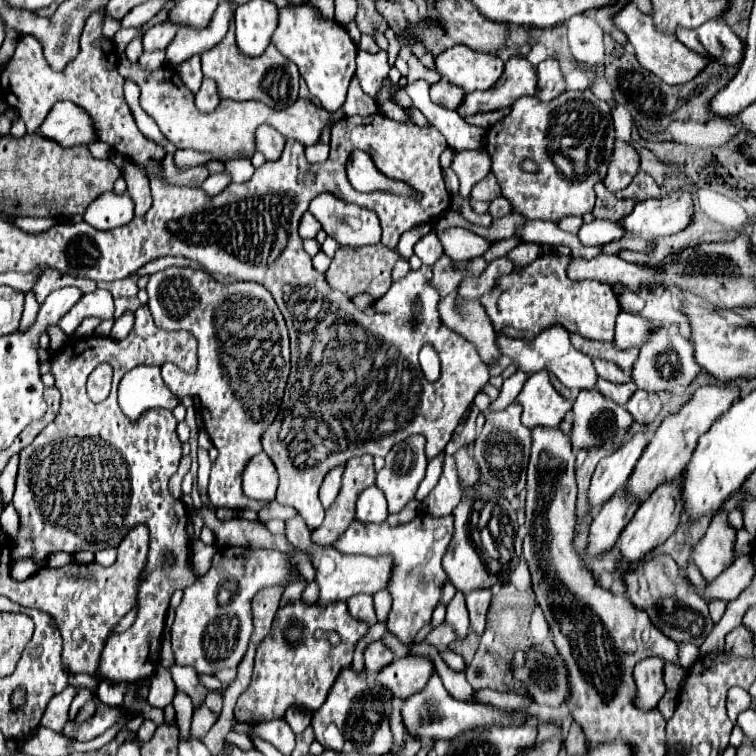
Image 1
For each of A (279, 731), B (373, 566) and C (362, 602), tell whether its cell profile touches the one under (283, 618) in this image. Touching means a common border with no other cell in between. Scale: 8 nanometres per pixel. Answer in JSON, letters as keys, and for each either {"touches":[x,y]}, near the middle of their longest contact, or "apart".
{"A":{"touches":[259,721]},"B":{"touches":[330,602]},"C":{"touches":[355,617]}}

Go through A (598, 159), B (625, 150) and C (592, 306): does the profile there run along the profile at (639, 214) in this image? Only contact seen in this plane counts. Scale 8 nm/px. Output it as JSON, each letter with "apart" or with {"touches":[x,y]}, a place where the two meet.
{"A":"apart","B":"apart","C":"apart"}

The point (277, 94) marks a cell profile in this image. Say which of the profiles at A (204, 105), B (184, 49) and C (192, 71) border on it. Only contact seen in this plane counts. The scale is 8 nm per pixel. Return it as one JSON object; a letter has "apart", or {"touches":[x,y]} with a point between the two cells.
{"A":{"touches":[216,86]},"B":{"touches":[219,41]},"C":{"touches":[201,66]}}

